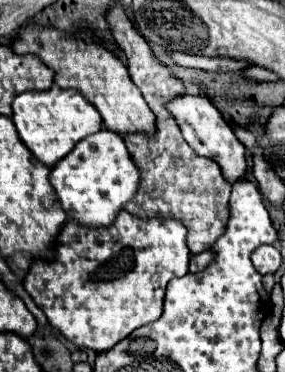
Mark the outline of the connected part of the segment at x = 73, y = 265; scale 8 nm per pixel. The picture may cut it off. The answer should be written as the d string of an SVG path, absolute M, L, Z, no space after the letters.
M118 212L110 228L80 228L70 220L58 234L56 260L32 262L32 268L24 280L24 288L46 314L50 324L58 328L70 342L94 352L106 352L136 328L150 324L162 314L162 300L166 284L172 278L188 272L190 252L186 246L186 226L174 218L150 218L142 220L130 212Z

